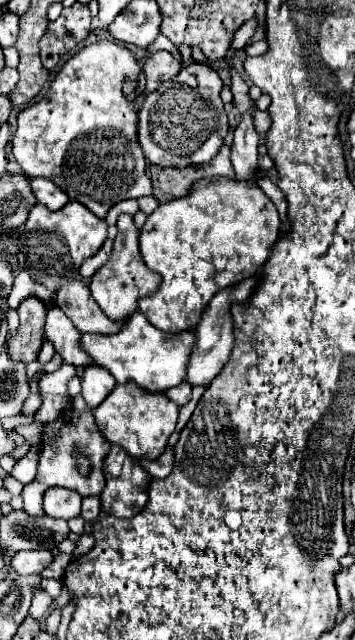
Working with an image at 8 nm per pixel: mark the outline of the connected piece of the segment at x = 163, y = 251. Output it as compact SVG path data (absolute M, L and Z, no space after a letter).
M242 114L231 147L238 182L226 178L198 180L188 196L160 204L146 218L140 230L140 252L148 268L162 276L162 284L152 296L140 300L138 310L158 330L180 332L196 328L214 292L256 276L272 254L272 244L276 244L282 226L278 210L256 184L248 182L258 170L258 142L260 134L252 114Z

